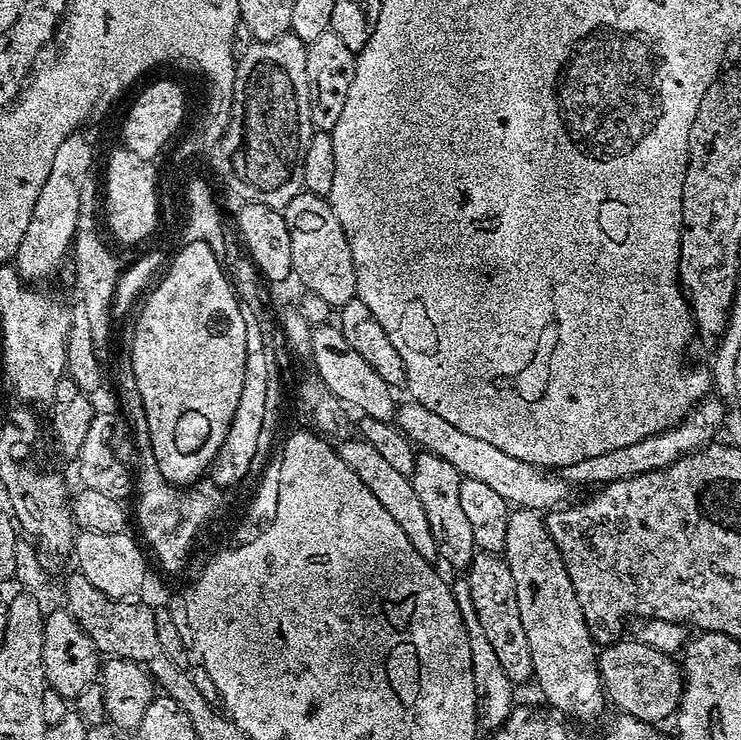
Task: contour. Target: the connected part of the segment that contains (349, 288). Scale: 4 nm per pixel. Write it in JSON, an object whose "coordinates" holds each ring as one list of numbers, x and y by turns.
{"coordinates":[[297,198,288,203,282,212,282,225,288,232,290,258,292,259,291,275,300,279,300,284,312,296,317,296,333,310,339,310,345,304,353,303,355,295,355,268,352,265,347,244,342,233,336,227,331,215,312,208,313,201,308,198]]}

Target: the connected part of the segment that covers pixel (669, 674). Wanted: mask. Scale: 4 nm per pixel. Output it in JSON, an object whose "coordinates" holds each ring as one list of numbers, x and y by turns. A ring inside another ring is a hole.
{"coordinates":[[635,638,628,641,617,639,599,653,598,667,600,682,604,685,604,695,623,715,639,720,661,722,673,715,680,706,684,691,682,668,671,655,640,644],[676,661,676,664,675,662]]}

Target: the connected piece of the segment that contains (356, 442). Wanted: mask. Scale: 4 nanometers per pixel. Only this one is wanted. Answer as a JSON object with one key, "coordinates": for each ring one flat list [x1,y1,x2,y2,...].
{"coordinates":[[353,438,337,445,336,451,339,459,341,459,348,468,352,469,354,474,372,494,378,499,382,508,398,523,399,528,406,534,407,540,412,548,426,562,433,561,436,556,434,550,434,540,430,535,429,526,426,523,426,516,422,511,421,502,413,490,411,479,402,476,398,470,394,470,392,466,382,458,378,450,374,446,370,446,362,438]]}

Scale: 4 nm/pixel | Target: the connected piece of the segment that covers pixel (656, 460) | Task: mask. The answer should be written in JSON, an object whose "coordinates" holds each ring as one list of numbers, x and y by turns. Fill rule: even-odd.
{"coordinates":[[705,399,698,407,692,409,679,424,665,432,652,435,650,438,643,439,642,442,636,442,633,446,623,447,622,450,607,452,599,458,582,459,557,469,557,479,570,486,575,486,575,484,603,486,612,484,614,481,629,480,630,477,638,477,644,473,668,468,674,461,699,451,713,441,712,434,719,428,724,418,724,410,718,401,712,399]]}

